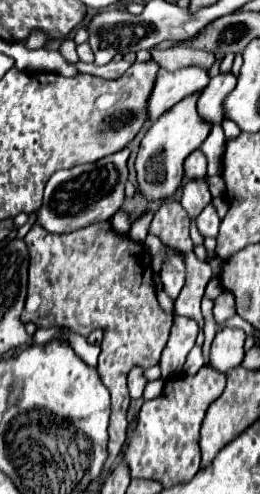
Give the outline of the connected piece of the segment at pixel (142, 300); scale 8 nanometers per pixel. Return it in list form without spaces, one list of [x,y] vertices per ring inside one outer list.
[[[36,224],[30,228],[24,236],[30,256],[30,282],[22,322],[34,322],[38,328],[66,326],[82,336],[96,328],[104,330],[97,368],[112,396],[106,458],[106,468],[110,470],[126,442],[126,412],[130,404],[126,376],[132,366],[150,368],[160,362],[174,314],[166,314],[156,300],[148,250],[130,238],[106,234],[104,228],[106,224],[92,224],[70,234],[50,234]]]

